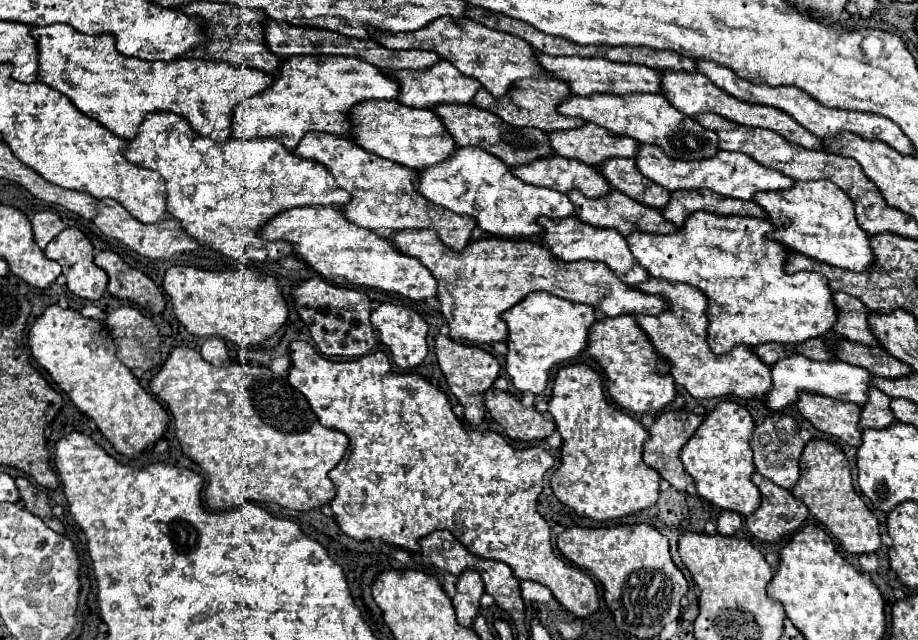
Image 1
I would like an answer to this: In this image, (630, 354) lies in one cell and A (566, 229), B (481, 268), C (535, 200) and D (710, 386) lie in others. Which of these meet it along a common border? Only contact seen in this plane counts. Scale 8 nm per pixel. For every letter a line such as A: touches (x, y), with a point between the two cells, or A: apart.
A: apart
B: touches (619, 315)
C: apart
D: touches (654, 349)

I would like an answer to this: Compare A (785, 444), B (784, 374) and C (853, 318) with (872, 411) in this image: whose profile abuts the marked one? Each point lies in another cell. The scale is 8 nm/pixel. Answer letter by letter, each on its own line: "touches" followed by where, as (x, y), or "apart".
A: apart
B: touches (867, 396)
C: apart

